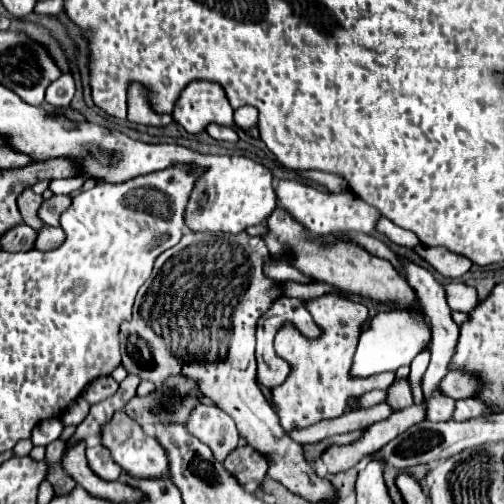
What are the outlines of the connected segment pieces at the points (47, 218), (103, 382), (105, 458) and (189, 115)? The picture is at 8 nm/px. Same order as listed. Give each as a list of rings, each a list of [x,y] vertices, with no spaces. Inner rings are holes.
[[[53,196],[51,200],[43,202],[39,216],[47,226],[57,226],[57,222],[61,220],[61,212],[65,212],[65,208],[69,208],[69,202],[73,202],[71,196]]]
[[[103,376],[101,380],[93,380],[93,384],[85,388],[85,398],[89,404],[99,404],[113,395],[118,388],[119,384],[111,376]]]
[[[103,444],[89,446],[87,460],[89,460],[89,466],[93,468],[93,472],[97,476],[101,476],[103,480],[117,480],[121,476],[121,466],[115,464],[115,460],[111,458],[111,452]]]
[[[193,80],[181,90],[177,108],[173,108],[173,120],[191,134],[205,130],[211,122],[235,126],[225,90],[219,84],[209,84],[209,80]]]

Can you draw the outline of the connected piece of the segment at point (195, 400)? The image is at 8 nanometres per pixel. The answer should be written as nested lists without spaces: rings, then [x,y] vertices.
[[[169,376],[169,380],[151,394],[133,396],[133,400],[125,404],[125,412],[141,426],[155,426],[157,422],[185,426],[185,420],[189,420],[197,404],[201,404],[199,384],[185,380],[185,376]]]

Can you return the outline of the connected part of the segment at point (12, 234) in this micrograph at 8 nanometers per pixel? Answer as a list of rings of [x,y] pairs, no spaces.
[[[19,224],[1,238],[1,246],[7,252],[25,252],[35,250],[35,240],[37,240],[35,230],[29,228],[27,224]]]

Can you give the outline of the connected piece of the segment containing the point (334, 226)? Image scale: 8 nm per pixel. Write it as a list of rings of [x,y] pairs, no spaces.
[[[283,178],[275,186],[277,202],[281,208],[285,208],[299,224],[303,224],[311,234],[315,236],[327,236],[327,234],[337,234],[337,232],[363,232],[371,234],[375,230],[375,216],[377,208],[365,204],[361,198],[353,198],[351,192],[347,194],[331,194],[331,192],[321,192],[313,186],[305,186],[297,180]]]

